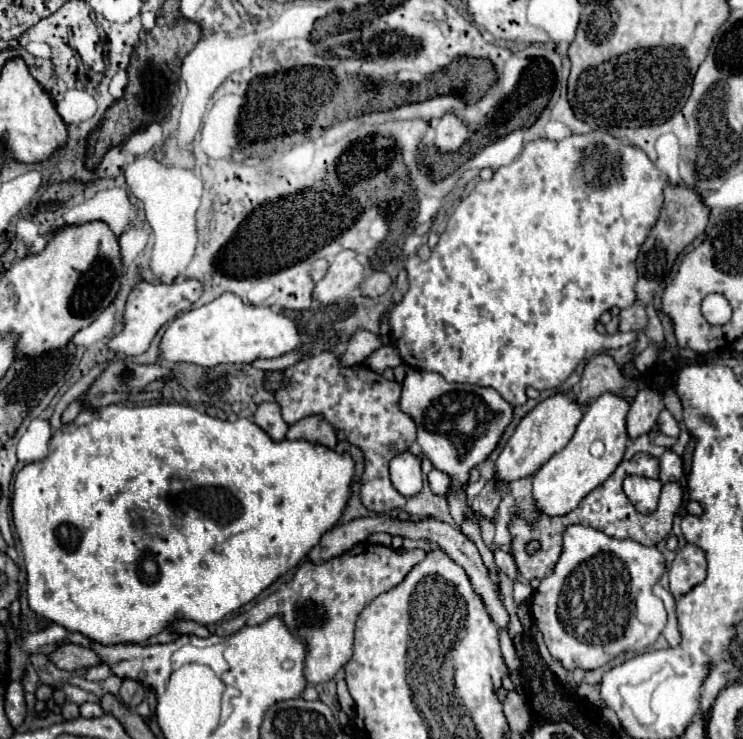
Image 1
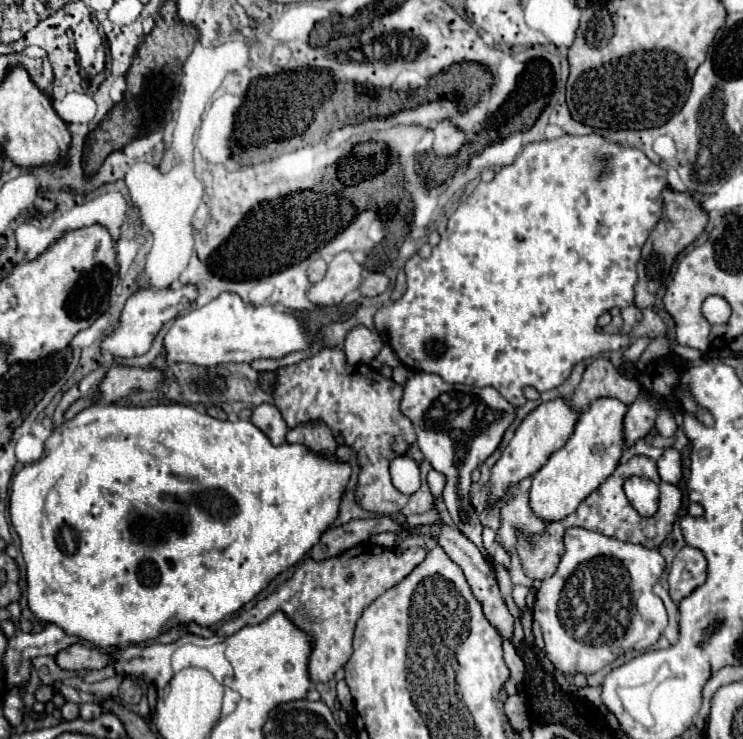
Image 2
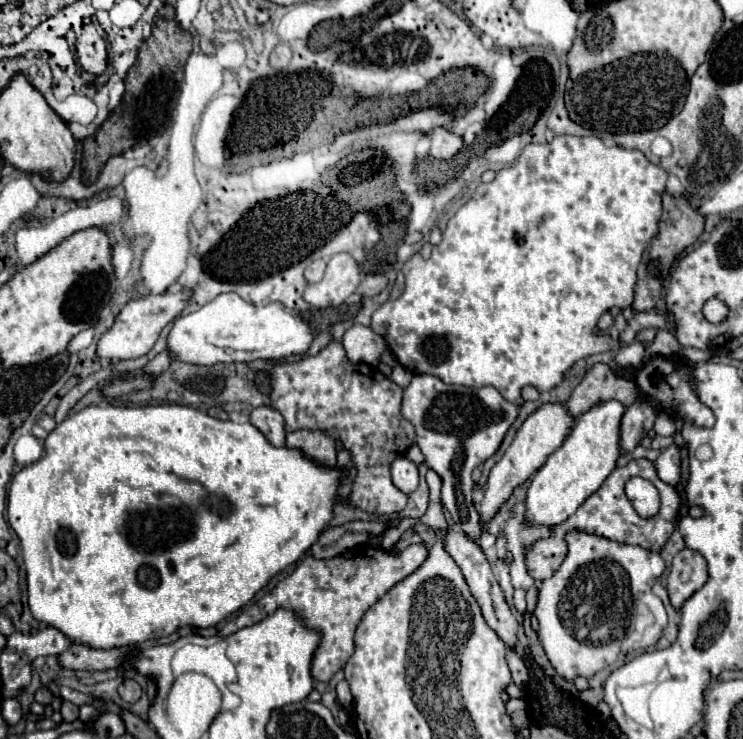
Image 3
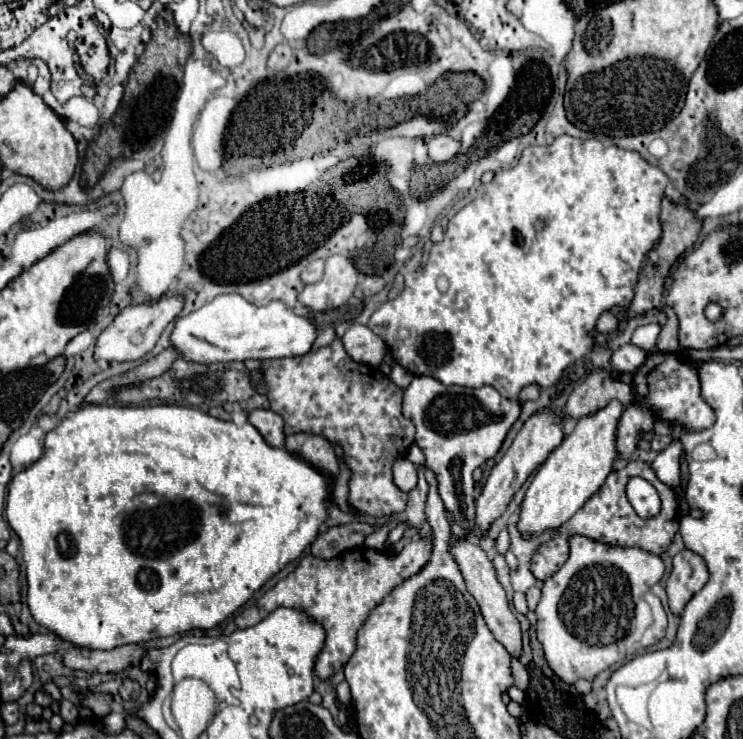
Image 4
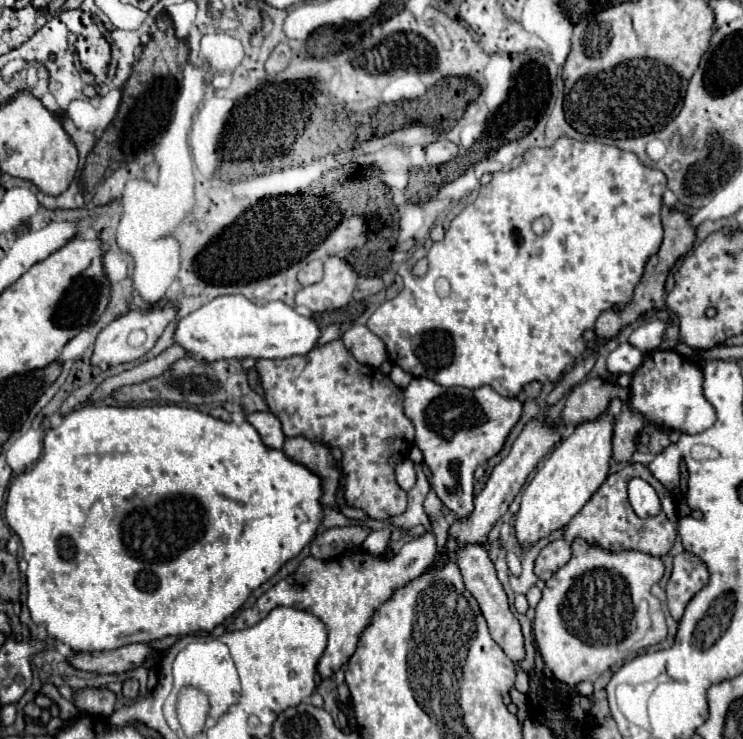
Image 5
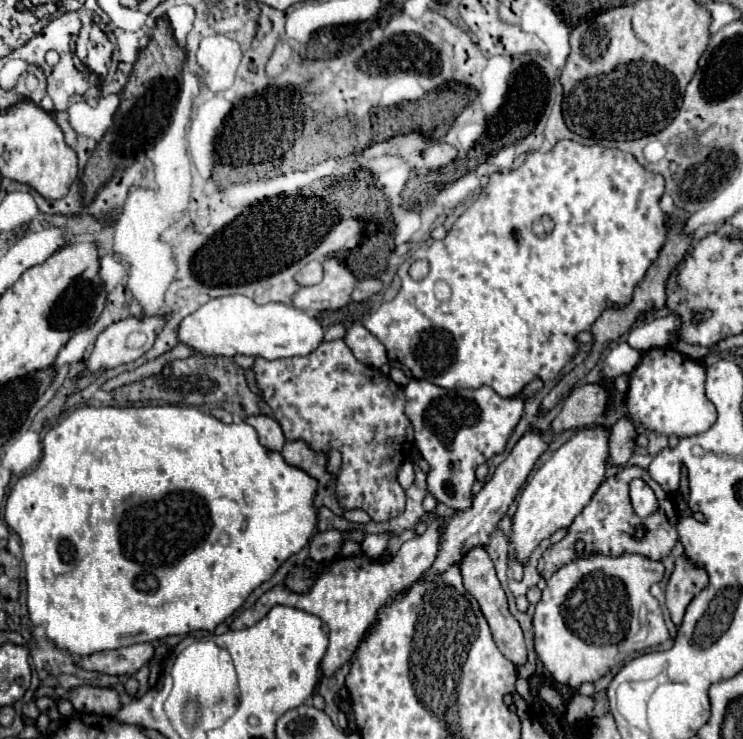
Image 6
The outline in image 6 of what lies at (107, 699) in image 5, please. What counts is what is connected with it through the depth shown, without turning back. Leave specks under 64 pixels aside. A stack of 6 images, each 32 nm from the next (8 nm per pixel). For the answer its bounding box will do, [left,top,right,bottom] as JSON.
[71,686,120,716]

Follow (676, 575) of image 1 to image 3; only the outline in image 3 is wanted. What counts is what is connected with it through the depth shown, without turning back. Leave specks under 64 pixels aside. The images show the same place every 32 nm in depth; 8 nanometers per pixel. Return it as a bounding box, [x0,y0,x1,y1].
[666,548,708,610]

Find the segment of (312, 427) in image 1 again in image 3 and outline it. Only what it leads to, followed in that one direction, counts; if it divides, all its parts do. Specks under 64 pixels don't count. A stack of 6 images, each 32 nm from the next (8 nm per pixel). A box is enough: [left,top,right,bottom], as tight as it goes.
[286,430,336,468]

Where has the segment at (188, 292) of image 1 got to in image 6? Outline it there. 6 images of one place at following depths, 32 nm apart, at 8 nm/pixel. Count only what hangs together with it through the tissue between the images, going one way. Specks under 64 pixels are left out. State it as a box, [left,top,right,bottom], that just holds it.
[82,318,164,374]

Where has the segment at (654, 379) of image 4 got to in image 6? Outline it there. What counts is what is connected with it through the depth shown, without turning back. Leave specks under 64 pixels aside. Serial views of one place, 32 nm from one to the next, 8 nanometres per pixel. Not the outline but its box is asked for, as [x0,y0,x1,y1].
[626,346,716,438]

